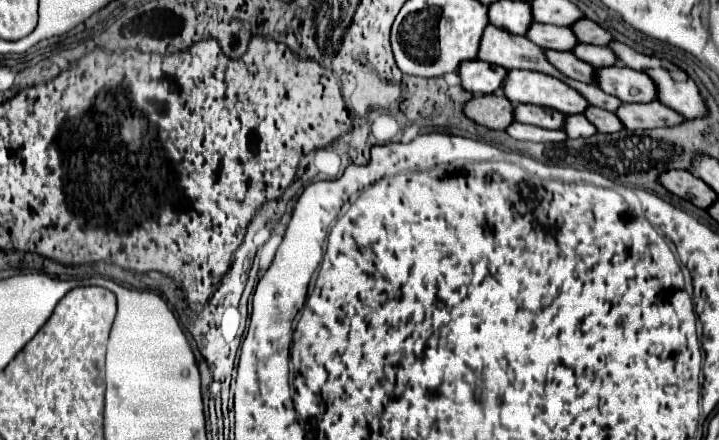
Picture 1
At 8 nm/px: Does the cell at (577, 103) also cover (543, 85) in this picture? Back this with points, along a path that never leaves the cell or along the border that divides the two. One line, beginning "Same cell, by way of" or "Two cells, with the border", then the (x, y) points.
Same cell, by way of (559, 96)

